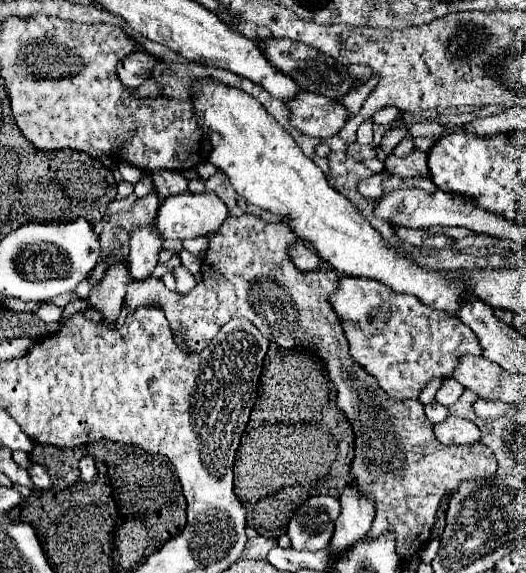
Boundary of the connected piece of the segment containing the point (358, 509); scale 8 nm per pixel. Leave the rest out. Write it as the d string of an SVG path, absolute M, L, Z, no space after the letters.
M346 484L340 496L340 516L336 520L336 530L330 542L332 552L344 552L362 540L372 528L376 516L376 506L368 500L354 484Z

